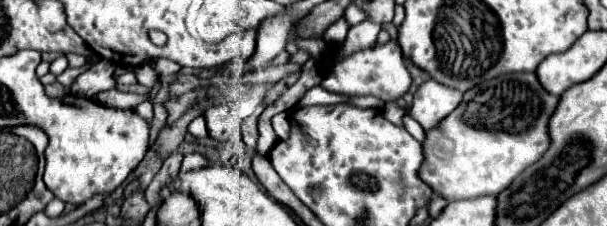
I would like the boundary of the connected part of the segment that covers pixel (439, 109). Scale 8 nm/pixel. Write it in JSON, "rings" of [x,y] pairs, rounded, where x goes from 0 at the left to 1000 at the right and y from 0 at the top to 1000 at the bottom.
{"rings":[[[705,354],[689,381],[682,407],[682,460],[675,487],[675,513],[692,540],[699,575],[715,566],[755,451],[761,442],[761,407],[748,398],[741,381],[731,381],[718,354]]]}

